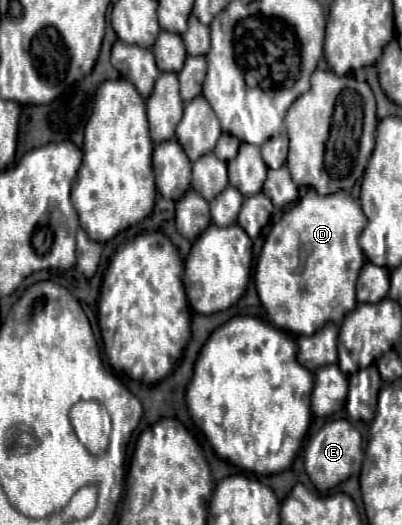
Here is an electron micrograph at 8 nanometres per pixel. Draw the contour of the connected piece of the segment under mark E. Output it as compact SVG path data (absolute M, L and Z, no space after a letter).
M336 419L326 423L306 445L304 449L304 467L312 483L318 491L328 491L348 477L356 475L362 465L362 437L360 433L346 421Z

